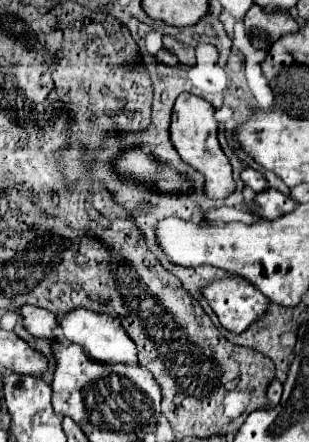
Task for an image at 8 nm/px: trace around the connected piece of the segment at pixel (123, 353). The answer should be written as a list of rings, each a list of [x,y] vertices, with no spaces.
[[[74,309],[74,311],[66,313],[64,317],[58,317],[58,327],[62,329],[64,337],[70,343],[82,345],[86,355],[92,357],[94,361],[128,363],[128,365],[136,363],[136,345],[134,345],[134,341],[126,335],[120,321],[110,317],[110,315],[94,313],[94,311],[88,311],[88,309]]]

